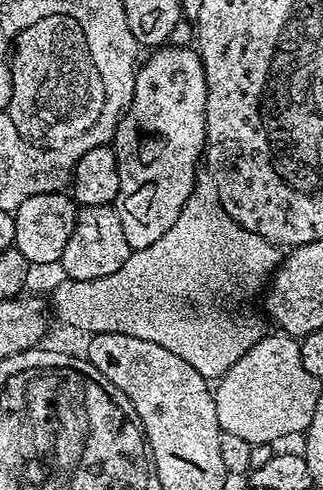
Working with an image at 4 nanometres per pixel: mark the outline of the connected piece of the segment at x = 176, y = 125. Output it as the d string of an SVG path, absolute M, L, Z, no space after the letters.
M170 46L158 47L151 54L154 56L137 68L134 96L112 140L120 173L116 210L131 251L148 249L160 241L172 221L180 217L206 145L206 66L193 46Z

